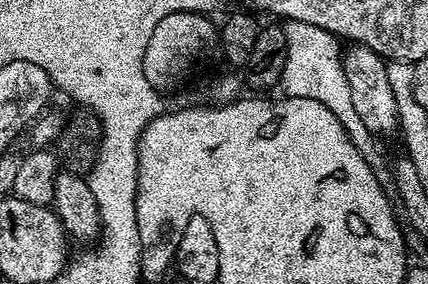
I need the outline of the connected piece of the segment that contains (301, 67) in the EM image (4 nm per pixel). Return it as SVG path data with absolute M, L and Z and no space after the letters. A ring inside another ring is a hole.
M305 22L283 23L288 45L286 68L280 77L282 90L287 97L318 100L318 104L326 104L334 116L344 125L344 129L353 136L368 134L366 124L362 124L362 116L354 112L354 103L350 100L350 84L346 80L344 60L342 57L342 42L329 30L318 28Z

